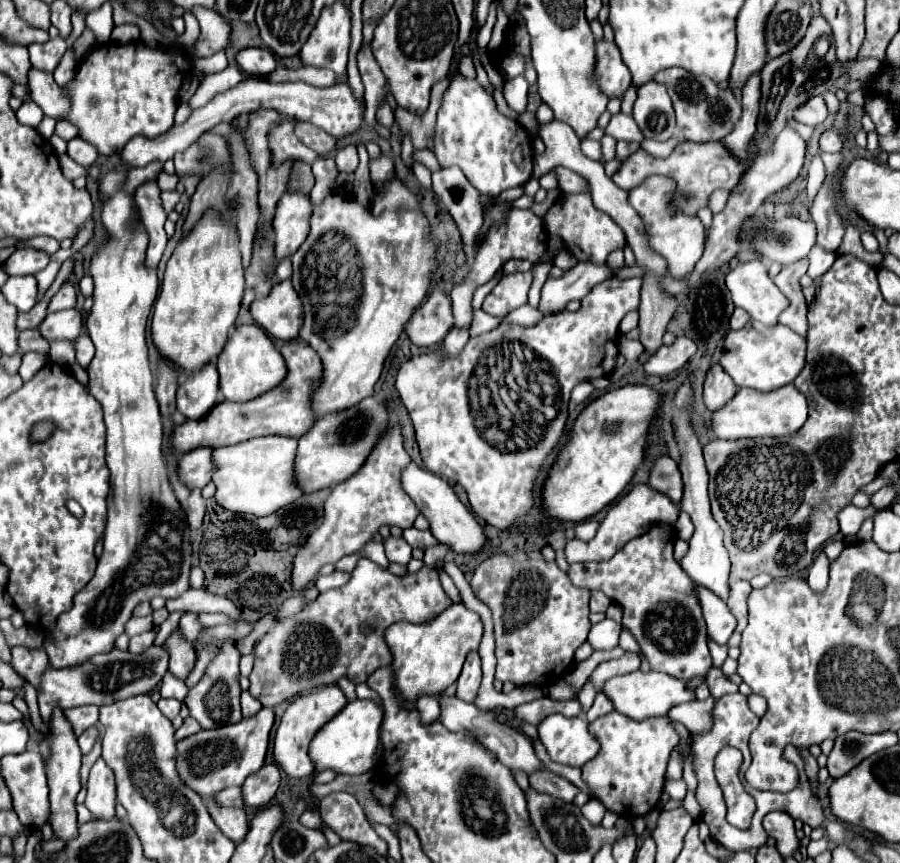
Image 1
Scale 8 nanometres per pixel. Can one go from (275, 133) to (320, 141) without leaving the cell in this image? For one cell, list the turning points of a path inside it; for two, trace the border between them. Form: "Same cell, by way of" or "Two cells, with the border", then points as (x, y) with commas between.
Two cells, with the border (296, 122), (295, 131), (297, 137), (307, 147), (310, 147), (311, 149), (313, 149), (313, 151), (316, 151), (320, 155)

